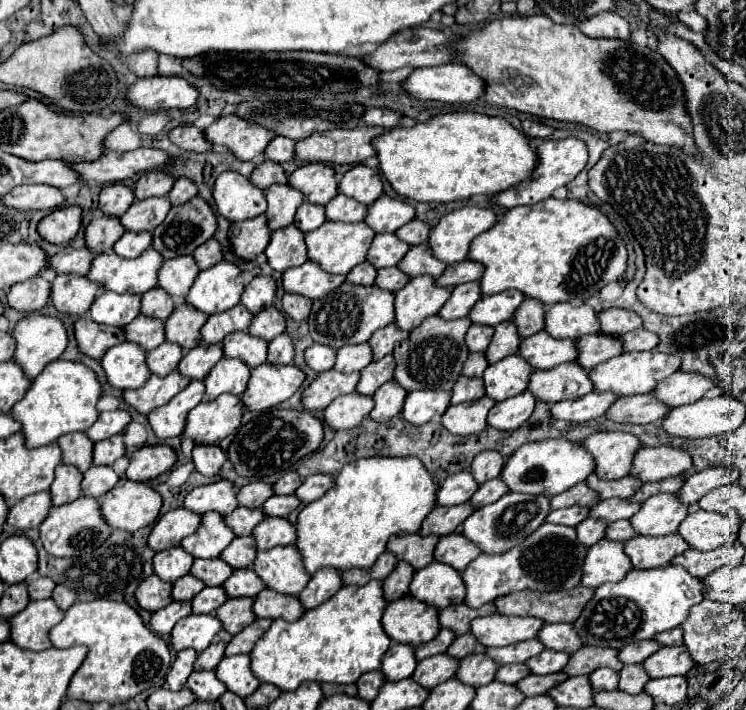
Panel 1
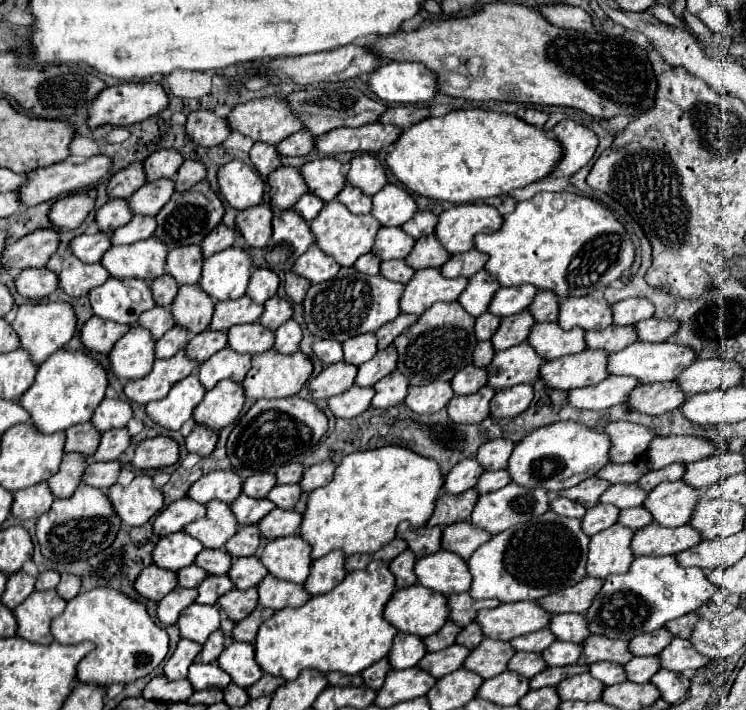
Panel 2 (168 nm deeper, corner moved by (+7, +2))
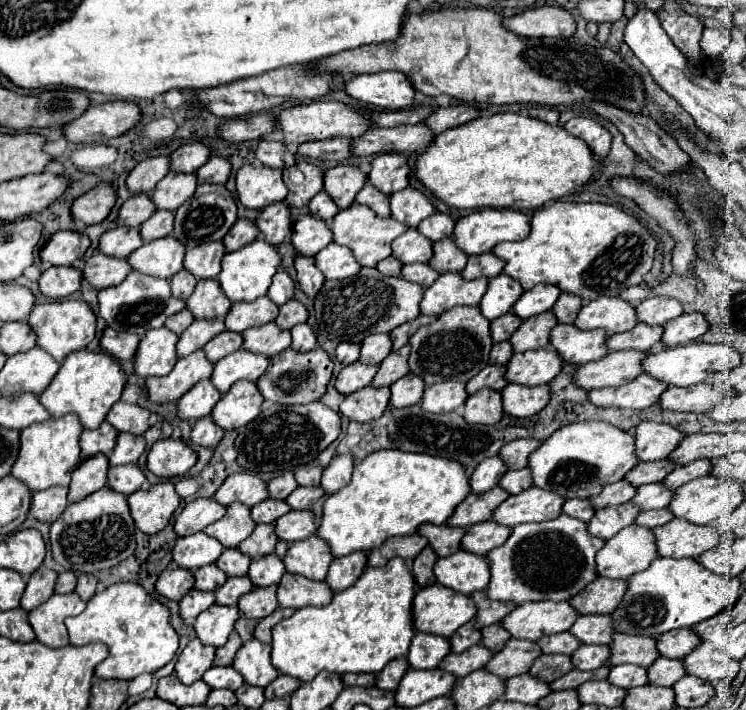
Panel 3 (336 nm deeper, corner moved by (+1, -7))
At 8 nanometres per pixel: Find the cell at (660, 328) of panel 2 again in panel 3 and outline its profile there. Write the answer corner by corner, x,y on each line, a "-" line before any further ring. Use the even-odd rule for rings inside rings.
700,312
682,314
664,326
662,342
666,346
688,344
698,340
706,332
706,328
710,328
710,324
706,324
706,316
700,316

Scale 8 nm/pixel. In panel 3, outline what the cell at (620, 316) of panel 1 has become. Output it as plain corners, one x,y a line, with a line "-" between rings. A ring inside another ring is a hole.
656,296
656,298
644,300
640,306
636,306
636,312
638,312
640,322
646,322
650,326
662,326
662,324
682,316
684,308
682,308
682,302
678,302
674,298

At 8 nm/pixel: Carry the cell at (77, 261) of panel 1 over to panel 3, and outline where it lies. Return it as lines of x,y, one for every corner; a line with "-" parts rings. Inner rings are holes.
116,226
114,230
104,232
100,238
100,250
110,256
126,258
130,256
138,246
142,246
144,240
140,236
140,228
130,228
130,226

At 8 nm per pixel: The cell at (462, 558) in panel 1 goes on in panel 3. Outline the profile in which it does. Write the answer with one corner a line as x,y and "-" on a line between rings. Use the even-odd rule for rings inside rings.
486,520
468,528
462,538
462,548
474,554
486,556
490,550
502,546
510,536
510,528
502,524
494,524
494,520

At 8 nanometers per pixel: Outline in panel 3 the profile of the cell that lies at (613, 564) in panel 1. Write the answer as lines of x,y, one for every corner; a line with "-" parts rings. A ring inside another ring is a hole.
632,524
606,542
596,554
596,564
600,576
628,580
636,572
646,570
654,558
658,558
654,532

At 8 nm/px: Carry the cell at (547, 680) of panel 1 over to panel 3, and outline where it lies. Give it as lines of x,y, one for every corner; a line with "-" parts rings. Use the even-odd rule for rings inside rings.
572,670
566,676
554,680
550,684
552,690
568,690
568,688
578,688
580,684
588,682
588,680
596,680
596,672
582,672
582,670

